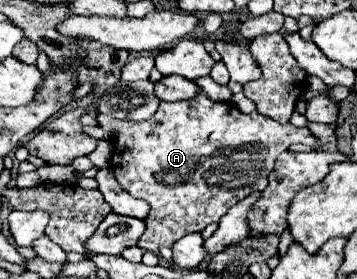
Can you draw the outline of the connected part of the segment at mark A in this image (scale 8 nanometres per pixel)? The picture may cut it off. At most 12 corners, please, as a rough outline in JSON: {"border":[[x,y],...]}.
{"border":[[204,92],[144,122],[97,115],[138,246],[202,232],[268,186],[308,128]]}

